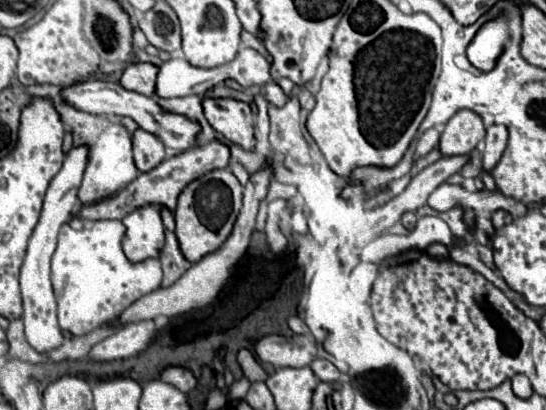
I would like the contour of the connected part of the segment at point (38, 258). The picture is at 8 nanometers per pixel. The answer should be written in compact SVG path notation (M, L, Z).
M87 144L73 146L65 154L65 162L63 162L59 174L51 180L51 184L45 192L43 210L41 210L39 222L33 230L33 236L29 240L25 262L21 266L21 294L23 294L23 300L27 300L25 312L23 312L25 338L37 352L49 352L63 342L63 332L57 324L57 304L55 304L55 296L51 290L51 282L49 282L49 260L57 246L57 232L71 218L73 206L77 204L77 188L81 184L81 178L83 178L85 166L87 166L87 154L89 154Z

